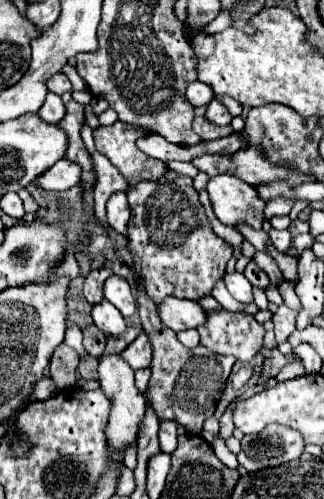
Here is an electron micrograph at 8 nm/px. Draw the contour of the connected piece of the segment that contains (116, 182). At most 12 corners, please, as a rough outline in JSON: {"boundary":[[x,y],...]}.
{"boundary":[[92,129],[80,131],[92,157],[94,213],[106,223],[106,201],[128,185],[120,171],[96,151]]}

